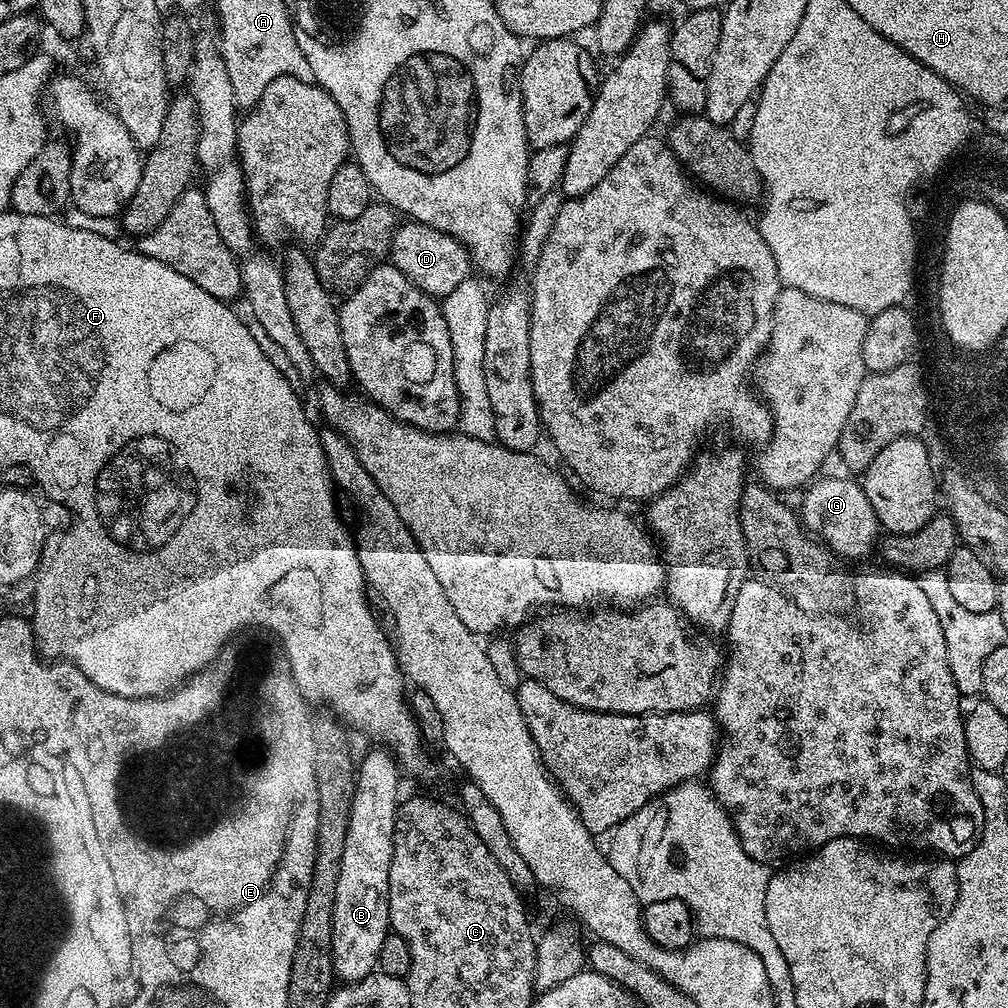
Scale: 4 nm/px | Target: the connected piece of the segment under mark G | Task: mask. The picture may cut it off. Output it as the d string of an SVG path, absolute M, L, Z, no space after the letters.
M821 477L813 481L804 491L802 508L798 510L801 524L828 545L837 557L860 558L877 543L880 527L873 507L866 498L863 487L852 478L830 479Z

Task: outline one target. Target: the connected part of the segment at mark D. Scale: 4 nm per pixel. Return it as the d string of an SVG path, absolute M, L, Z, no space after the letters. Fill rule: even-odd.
M404 222L391 233L392 256L390 262L418 290L422 290L433 298L442 298L450 294L462 281L469 279L474 265L468 258L468 253L462 244L442 230L434 230L429 224ZM408 223L408 224L404 224Z

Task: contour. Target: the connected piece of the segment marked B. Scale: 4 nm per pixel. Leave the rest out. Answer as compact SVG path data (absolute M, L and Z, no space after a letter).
M379 751L370 753L362 762L360 760L355 773L352 812L334 893L332 970L340 982L361 980L377 971L379 951L390 933L390 862L398 811L396 791L400 788L402 772L390 752Z

